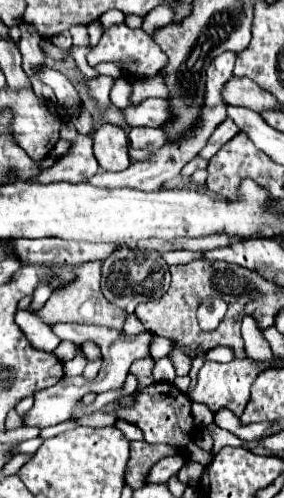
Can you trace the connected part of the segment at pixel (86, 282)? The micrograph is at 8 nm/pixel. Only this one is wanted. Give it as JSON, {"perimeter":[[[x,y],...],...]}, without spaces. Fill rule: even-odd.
{"perimeter":[[[85,261],[73,265],[75,277],[67,283],[61,283],[49,297],[49,301],[35,311],[35,315],[49,327],[57,323],[77,323],[77,325],[103,325],[121,331],[121,325],[125,321],[125,311],[117,309],[115,305],[109,305],[107,299],[101,293],[99,279],[101,279],[101,261]]]}

